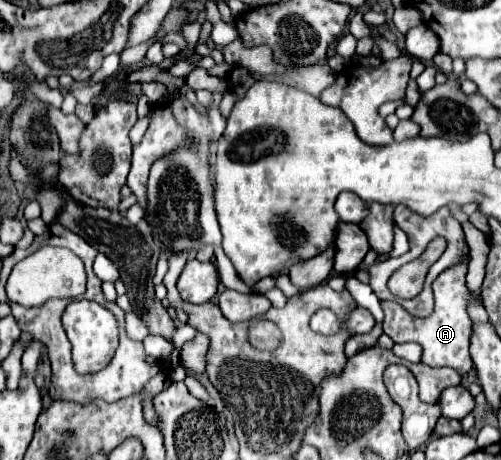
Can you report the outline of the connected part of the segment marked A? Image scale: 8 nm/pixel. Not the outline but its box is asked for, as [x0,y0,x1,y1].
[383,264,471,376]

